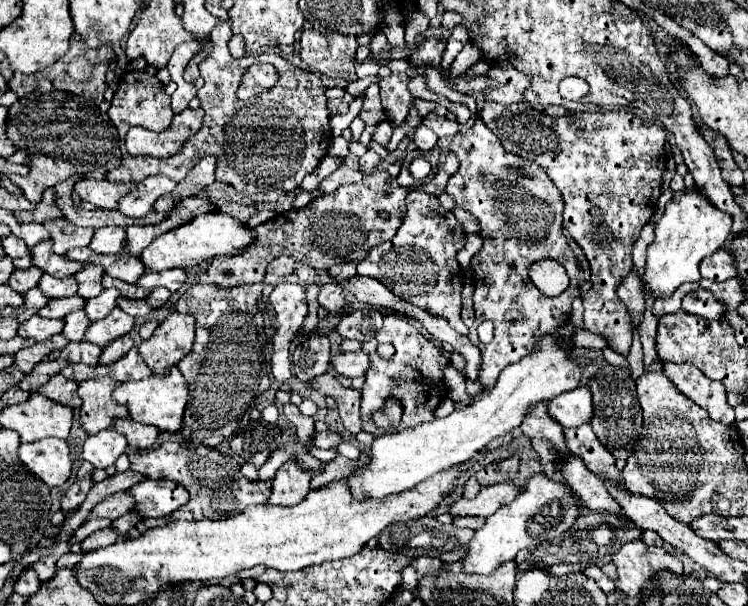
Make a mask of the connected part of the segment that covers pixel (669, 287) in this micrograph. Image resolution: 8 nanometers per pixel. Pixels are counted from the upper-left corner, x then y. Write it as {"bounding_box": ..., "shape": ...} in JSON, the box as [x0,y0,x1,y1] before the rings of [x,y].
{"bounding_box":[641,190,731,300],"shape":[[[697,190],[675,192],[673,200],[665,206],[663,218],[655,226],[655,240],[647,246],[645,272],[643,272],[643,278],[641,278],[643,294],[651,292],[651,298],[657,300],[657,298],[671,296],[685,282],[699,282],[701,280],[701,274],[699,274],[701,260],[705,256],[717,252],[725,244],[725,240],[729,238],[729,232],[731,232],[731,216],[727,216],[725,212],[717,210],[715,206],[711,206],[703,194],[699,194]]]}

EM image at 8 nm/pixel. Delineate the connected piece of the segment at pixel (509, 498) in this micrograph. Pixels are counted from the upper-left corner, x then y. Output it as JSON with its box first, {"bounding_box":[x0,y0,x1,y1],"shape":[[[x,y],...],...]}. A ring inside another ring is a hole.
{"bounding_box":[451,482,523,518],"shape":[[[501,482],[501,484],[493,484],[487,488],[481,488],[481,492],[477,494],[477,498],[473,500],[457,500],[451,506],[451,514],[453,516],[483,516],[487,518],[489,514],[497,512],[499,506],[511,504],[517,494],[521,494],[523,488],[515,486],[513,482]]]}

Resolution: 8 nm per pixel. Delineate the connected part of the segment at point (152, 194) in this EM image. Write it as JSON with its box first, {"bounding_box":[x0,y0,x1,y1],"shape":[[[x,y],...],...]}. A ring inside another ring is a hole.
{"bounding_box":[117,176,177,218],"shape":[[[151,176],[151,178],[145,178],[135,192],[127,194],[117,210],[125,216],[131,216],[131,218],[141,218],[145,216],[147,212],[153,210],[153,204],[157,198],[173,192],[173,186],[177,186],[177,182],[173,182],[171,178],[167,176]]]}

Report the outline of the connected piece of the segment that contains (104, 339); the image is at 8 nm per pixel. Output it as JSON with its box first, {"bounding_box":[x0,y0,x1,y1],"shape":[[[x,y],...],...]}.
{"bounding_box":[85,308,135,348],"shape":[[[115,308],[107,318],[93,322],[87,332],[85,332],[85,340],[99,344],[101,348],[105,348],[109,342],[117,340],[123,334],[129,334],[135,326],[135,318],[125,314],[121,308]]]}

